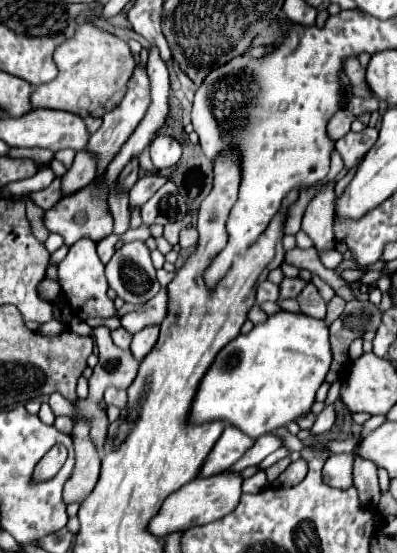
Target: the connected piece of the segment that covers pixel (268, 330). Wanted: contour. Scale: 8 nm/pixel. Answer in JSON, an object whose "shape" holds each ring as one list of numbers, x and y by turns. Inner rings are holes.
{"shape":[[289,311,269,315,265,323,257,323,249,333,237,335,219,351,199,383,187,423,223,421,247,437,259,439,311,411,329,365,329,329,321,319]]}

